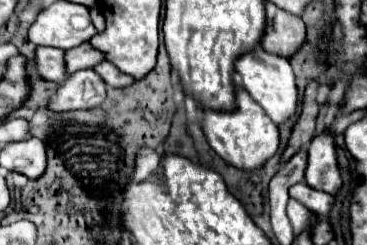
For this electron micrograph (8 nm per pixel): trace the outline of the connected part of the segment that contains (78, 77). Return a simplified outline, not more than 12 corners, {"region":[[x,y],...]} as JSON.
{"region":[[80,70],[56,90],[52,112],[92,108],[106,86],[94,70]]}

